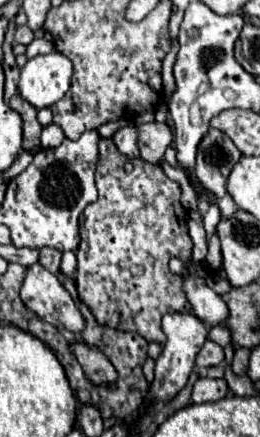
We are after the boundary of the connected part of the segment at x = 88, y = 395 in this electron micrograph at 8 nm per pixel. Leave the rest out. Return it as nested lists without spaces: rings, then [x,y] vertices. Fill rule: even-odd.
[[[87,318],[85,320],[85,330],[79,332],[79,334],[73,334],[73,332],[67,332],[67,330],[61,330],[61,328],[55,328],[51,324],[47,324],[45,332],[37,332],[37,338],[41,342],[45,342],[53,352],[55,356],[59,358],[59,362],[63,364],[65,368],[65,374],[69,378],[69,384],[71,388],[77,392],[79,400],[83,404],[93,404],[95,408],[99,408],[101,416],[103,418],[129,418],[131,414],[135,414],[147,394],[147,380],[141,372],[141,366],[143,362],[147,360],[147,340],[141,338],[139,334],[131,334],[131,332],[121,332],[121,330],[113,330],[109,326],[99,326],[95,318]],[[75,342],[83,342],[87,346],[93,346],[93,348],[99,348],[101,352],[107,354],[107,358],[111,360],[111,364],[115,366],[117,370],[117,380],[113,386],[97,386],[97,384],[91,384],[91,380],[85,376],[81,364],[77,362],[77,358],[73,356],[71,352],[71,346]]]

